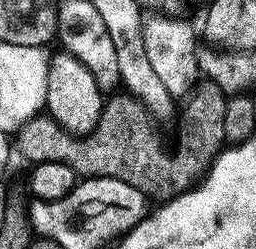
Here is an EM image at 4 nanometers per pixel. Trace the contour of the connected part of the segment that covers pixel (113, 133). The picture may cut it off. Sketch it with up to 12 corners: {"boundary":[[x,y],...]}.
{"boundary":[[127,92],[83,136],[50,116],[18,131],[32,164],[122,180],[145,199],[193,189],[224,114],[192,108],[172,155]]}

